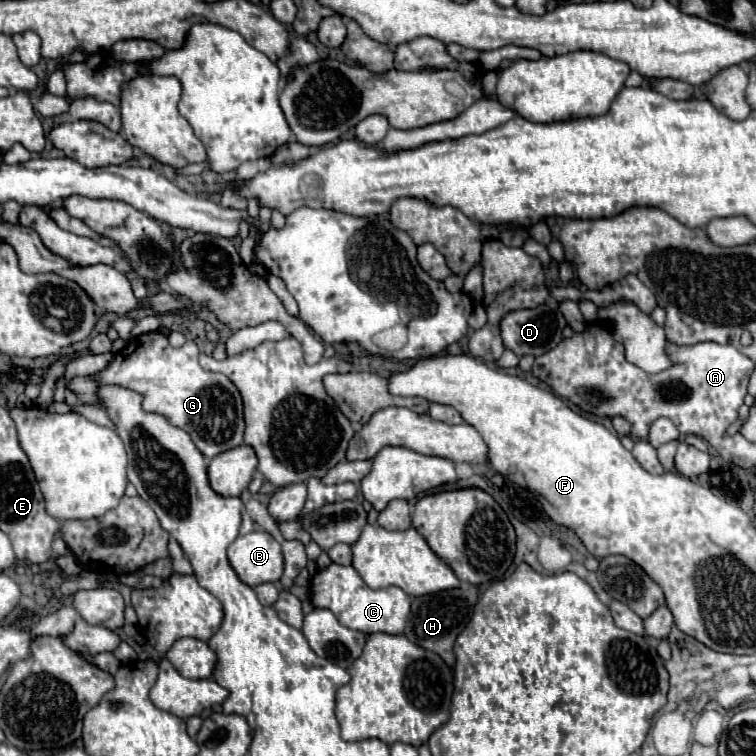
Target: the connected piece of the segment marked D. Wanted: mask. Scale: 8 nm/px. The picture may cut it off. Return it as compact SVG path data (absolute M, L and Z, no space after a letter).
M543 303L537 305L533 309L519 309L519 311L509 311L499 327L501 327L501 337L507 349L511 349L513 353L517 353L519 357L523 355L545 355L549 349L555 349L561 341L561 333L565 327L565 317L559 311L559 307L555 307L553 303Z

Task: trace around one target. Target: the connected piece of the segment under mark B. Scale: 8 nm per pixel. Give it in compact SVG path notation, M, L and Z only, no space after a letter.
M253 531L237 537L229 545L227 557L237 577L249 587L277 583L283 575L281 545L265 531Z

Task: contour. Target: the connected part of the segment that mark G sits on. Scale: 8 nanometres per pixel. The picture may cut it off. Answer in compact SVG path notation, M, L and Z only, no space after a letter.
M159 331L139 335L133 341L129 341L119 353L115 353L113 361L103 371L73 377L71 381L59 377L55 385L55 401L63 401L67 387L79 397L81 403L101 407L103 401L99 397L99 389L105 385L119 385L125 389L133 389L135 393L141 393L141 407L147 413L159 413L167 417L171 425L185 429L193 437L197 449L207 459L223 451L235 449L243 443L245 423L241 395L223 373L205 371L199 365L199 349L193 341L187 341L183 347L175 349Z

